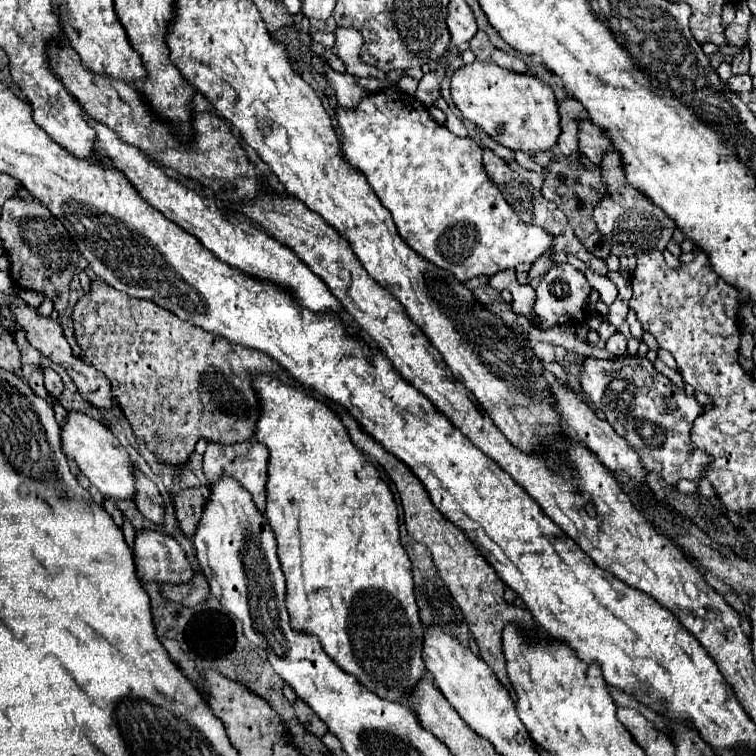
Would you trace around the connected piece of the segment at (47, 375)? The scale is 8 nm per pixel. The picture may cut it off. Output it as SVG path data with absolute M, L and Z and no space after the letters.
M50 367L42 369L42 373L44 373L44 385L46 385L48 393L50 393L52 397L58 397L58 395L64 391L64 383L62 383L60 375L58 375L54 369L50 369Z

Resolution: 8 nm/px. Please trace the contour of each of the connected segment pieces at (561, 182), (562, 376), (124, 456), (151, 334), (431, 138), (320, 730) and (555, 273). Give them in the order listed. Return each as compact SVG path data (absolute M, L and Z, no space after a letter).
M574 153L574 155L558 155L552 159L552 163L548 167L544 167L542 171L544 175L544 185L542 185L542 195L546 199L556 201L556 205L566 213L570 227L574 229L576 237L582 241L582 245L596 257L604 259L610 253L610 245L608 241L598 233L594 221L592 221L592 207L598 203L598 199L606 193L604 185L602 185L602 177L598 173L598 167L584 157L582 153Z
M540 360L540 362L546 372L550 371L554 377L559 379L559 381L568 384L567 375L564 371L564 368L560 364L558 364L558 362L553 361L551 363L547 363L543 360Z
M70 411L66 425L62 427L62 447L68 459L74 459L80 467L80 471L90 479L94 487L104 497L110 499L134 499L136 493L136 465L132 457L126 453L124 445L118 441L118 437L98 419Z
M94 279L90 293L74 305L74 333L78 345L82 347L80 357L110 379L114 399L124 409L134 433L142 437L148 449L154 451L166 465L182 465L194 451L198 437L220 443L254 439L260 405L252 381L258 375L278 375L282 383L304 389L276 361L270 361L265 353L241 345L230 345L226 339L174 317L174 313L154 305L152 301L138 301L128 295L120 297L114 287L100 279Z
M384 87L370 93L354 109L338 107L338 125L344 131L342 153L350 165L366 175L382 205L392 213L400 237L418 255L450 271L458 281L478 275L490 277L520 263L530 265L536 257L552 249L552 237L536 225L524 225L504 201L500 189L488 179L482 167L484 149L472 137L458 137L444 125L438 125L420 101L398 87Z
M296 699L294 701L294 711L296 711L296 717L298 721L310 731L314 733L316 737L322 737L328 729L326 729L326 723L322 723L322 719L302 701L302 699Z
M570 263L554 265L536 287L536 303L532 309L532 317L542 331L560 327L566 323L582 323L586 319L586 299L590 295L588 279L582 271L574 269Z

